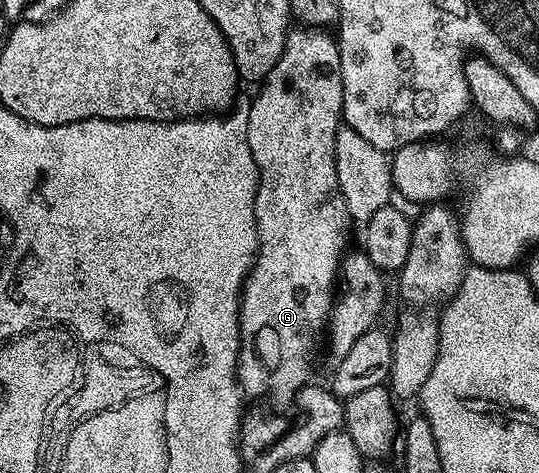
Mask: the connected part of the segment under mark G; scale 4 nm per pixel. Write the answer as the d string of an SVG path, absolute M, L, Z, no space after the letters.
M296 26L289 31L286 42L284 43L284 53L282 58L278 58L278 62L274 66L274 70L270 70L270 74L259 85L260 93L257 94L253 100L250 100L248 104L248 141L250 142L250 154L254 154L254 162L256 163L256 169L260 175L260 185L256 191L256 229L258 230L258 238L260 239L260 246L256 250L256 260L252 264L252 268L248 272L248 276L244 279L244 287L240 289L240 353L238 354L238 362L236 363L236 380L240 383L241 393L245 397L248 396L264 396L267 392L273 392L276 396L285 396L285 398L291 398L305 387L309 383L308 375L312 372L312 355L316 352L316 335L320 331L325 331L326 325L329 323L329 316L332 312L332 305L334 303L334 289L338 284L338 273L341 268L341 260L346 255L346 249L348 244L348 224L350 225L350 217L346 202L344 201L343 194L339 190L338 174L335 170L335 136L336 132L342 127L342 113L344 110L344 87L342 86L342 78L340 77L340 45L337 37L332 36L331 31L325 30L320 26Z

